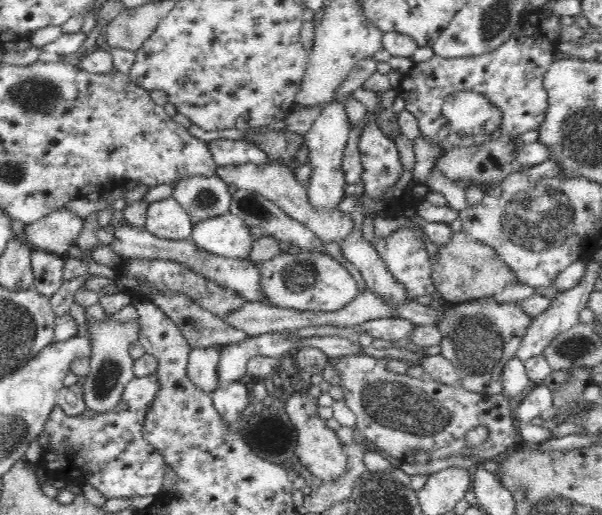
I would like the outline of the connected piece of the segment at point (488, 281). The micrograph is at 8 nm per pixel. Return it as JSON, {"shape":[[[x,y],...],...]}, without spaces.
{"shape":[[[456,232],[445,246],[437,247],[438,259],[431,261],[432,283],[442,298],[448,302],[468,302],[477,298],[489,298],[502,292],[507,285],[519,283],[514,270],[510,269],[497,251],[478,240]]]}

